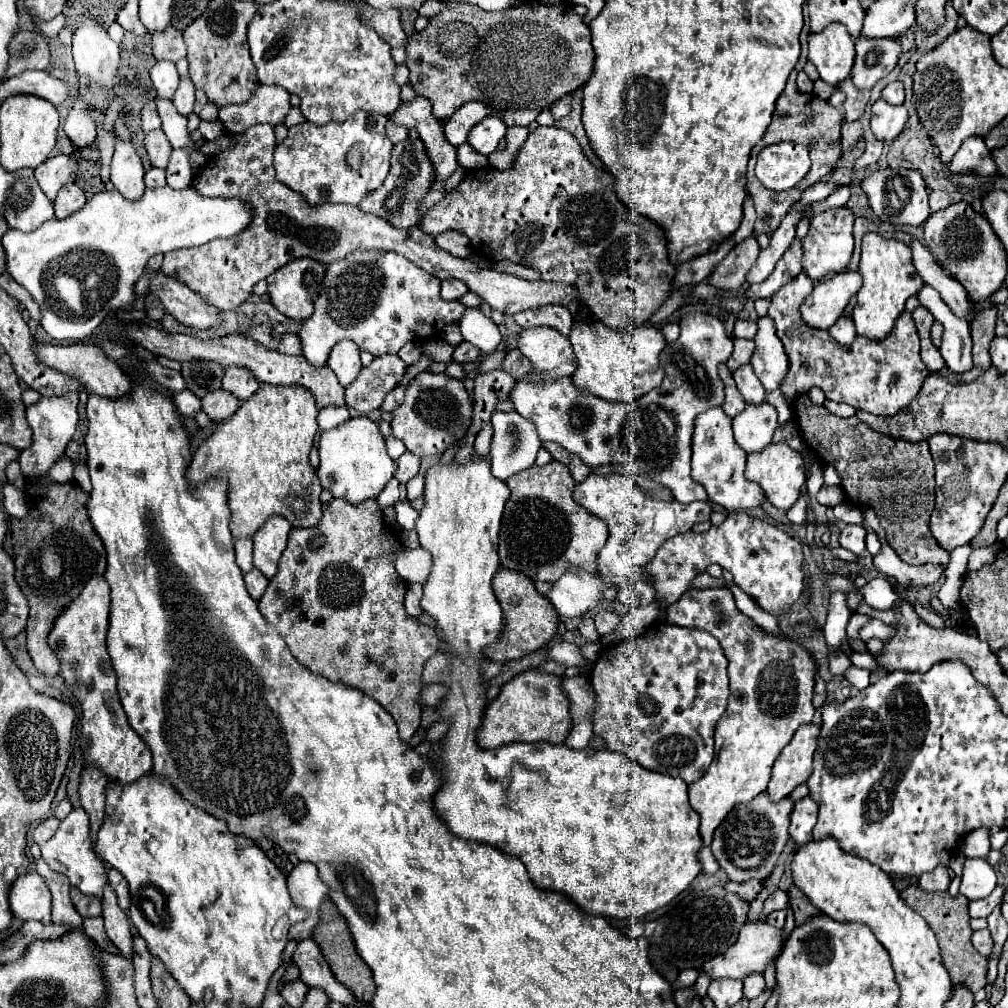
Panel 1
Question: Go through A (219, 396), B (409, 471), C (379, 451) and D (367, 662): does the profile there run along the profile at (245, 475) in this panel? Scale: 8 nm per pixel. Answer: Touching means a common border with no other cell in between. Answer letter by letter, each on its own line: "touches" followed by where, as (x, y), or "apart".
A: touches (232, 414)
B: apart
C: touches (318, 479)
D: touches (313, 525)

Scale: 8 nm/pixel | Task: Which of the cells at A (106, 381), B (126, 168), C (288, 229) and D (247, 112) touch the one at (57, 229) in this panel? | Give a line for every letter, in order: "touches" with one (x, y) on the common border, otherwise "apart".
A: touches (70, 342)
B: touches (128, 198)
C: touches (217, 238)
D: apart

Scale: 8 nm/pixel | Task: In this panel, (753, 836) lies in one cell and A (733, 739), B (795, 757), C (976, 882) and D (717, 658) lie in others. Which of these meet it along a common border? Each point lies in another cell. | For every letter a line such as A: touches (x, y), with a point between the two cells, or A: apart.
A: touches (729, 811)
B: touches (772, 800)
C: apart
D: apart

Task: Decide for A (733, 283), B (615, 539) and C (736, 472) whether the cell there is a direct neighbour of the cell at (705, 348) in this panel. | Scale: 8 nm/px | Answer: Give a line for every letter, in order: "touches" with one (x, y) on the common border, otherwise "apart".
A: apart
B: touches (690, 502)
C: touches (691, 450)

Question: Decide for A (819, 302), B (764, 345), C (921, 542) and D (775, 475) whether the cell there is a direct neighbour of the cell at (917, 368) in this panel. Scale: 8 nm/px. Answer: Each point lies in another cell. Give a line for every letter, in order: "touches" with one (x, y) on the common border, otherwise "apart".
A: touches (803, 319)
B: touches (783, 348)
C: touches (799, 395)
D: apart

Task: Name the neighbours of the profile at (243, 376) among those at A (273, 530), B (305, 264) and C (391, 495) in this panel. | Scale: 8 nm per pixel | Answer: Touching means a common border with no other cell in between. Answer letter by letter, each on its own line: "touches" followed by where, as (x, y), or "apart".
A: apart
B: apart
C: apart

